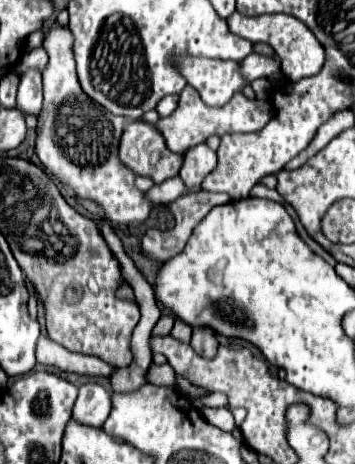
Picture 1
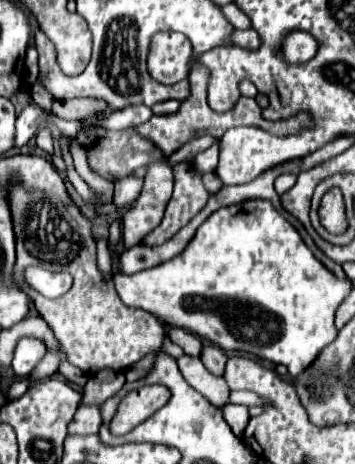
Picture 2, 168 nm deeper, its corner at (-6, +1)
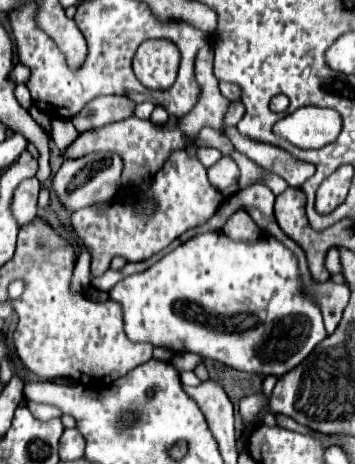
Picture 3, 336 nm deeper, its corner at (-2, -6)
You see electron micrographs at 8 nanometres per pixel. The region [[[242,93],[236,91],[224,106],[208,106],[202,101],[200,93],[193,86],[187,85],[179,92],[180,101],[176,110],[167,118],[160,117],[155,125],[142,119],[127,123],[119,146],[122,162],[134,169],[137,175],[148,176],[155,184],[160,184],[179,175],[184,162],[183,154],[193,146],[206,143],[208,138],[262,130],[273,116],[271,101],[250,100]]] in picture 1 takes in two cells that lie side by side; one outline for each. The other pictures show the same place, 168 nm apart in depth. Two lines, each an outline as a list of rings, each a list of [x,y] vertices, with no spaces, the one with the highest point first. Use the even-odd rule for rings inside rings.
[[[187,85],[183,88],[179,92],[180,101],[176,110],[167,118],[160,117],[155,124],[162,133],[168,150],[183,155],[193,146],[206,143],[206,140],[212,136],[222,137],[227,134],[247,134],[262,130],[273,116],[271,101],[250,100],[242,93],[236,91],[224,106],[208,106],[193,86]]]
[[[142,119],[129,121],[124,127],[119,146],[119,156],[122,162],[134,169],[137,175],[148,176],[155,184],[160,184],[168,178],[179,175],[184,162],[183,155],[168,150],[166,141],[156,125],[149,124]]]

